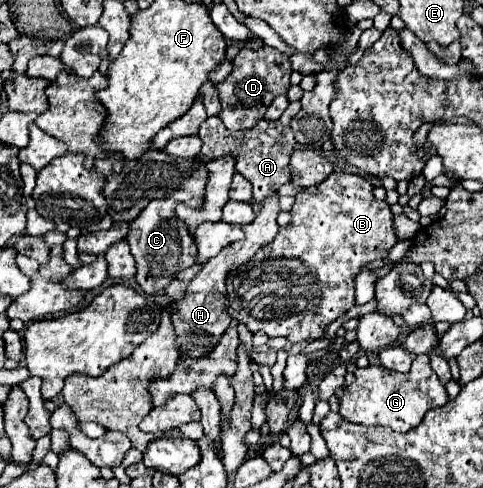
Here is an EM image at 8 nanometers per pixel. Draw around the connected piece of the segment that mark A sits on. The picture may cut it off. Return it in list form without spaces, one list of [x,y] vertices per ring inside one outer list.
[[[209,117],[199,127],[199,135],[203,139],[201,153],[207,159],[219,159],[219,157],[235,157],[235,171],[243,175],[253,185],[253,211],[261,211],[263,199],[277,193],[277,189],[289,181],[289,157],[295,147],[295,139],[289,127],[281,125],[279,121],[257,121],[255,127],[243,129],[243,131],[229,131],[219,117]]]

